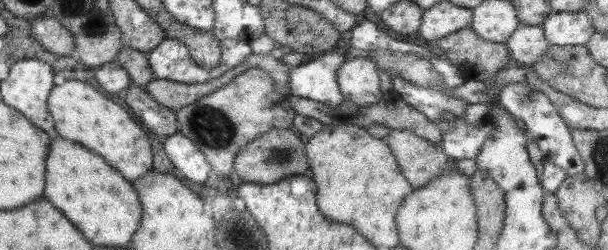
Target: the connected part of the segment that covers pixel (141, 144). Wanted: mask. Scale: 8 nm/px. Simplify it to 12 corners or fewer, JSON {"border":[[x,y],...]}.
{"border":[[67,79],[47,96],[57,135],[123,179],[151,169],[145,131],[94,89]]}

